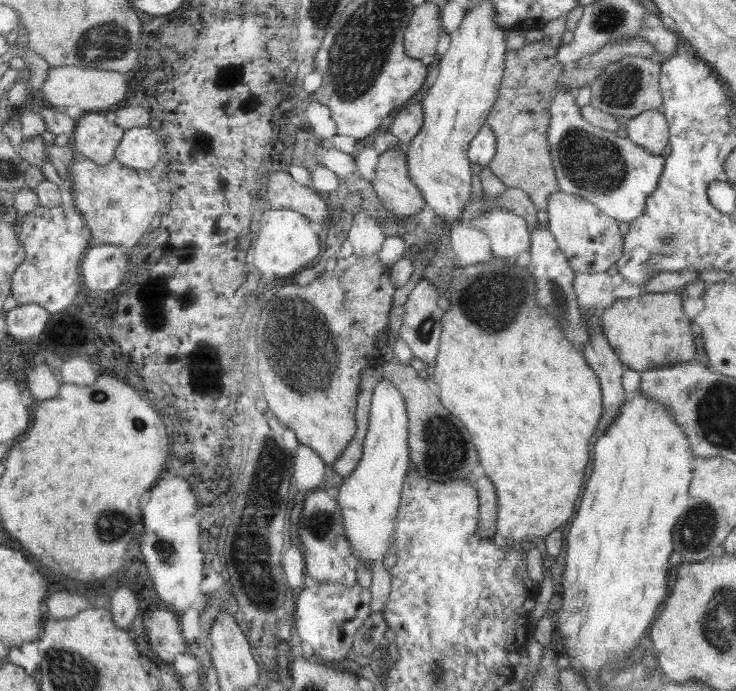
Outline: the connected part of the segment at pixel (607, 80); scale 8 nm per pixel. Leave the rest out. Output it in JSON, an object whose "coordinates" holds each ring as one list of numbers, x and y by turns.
{"coordinates":[[625,56,607,67,589,84,590,105,604,113,631,119,642,112,662,112,664,98,659,87,661,63,656,58]]}

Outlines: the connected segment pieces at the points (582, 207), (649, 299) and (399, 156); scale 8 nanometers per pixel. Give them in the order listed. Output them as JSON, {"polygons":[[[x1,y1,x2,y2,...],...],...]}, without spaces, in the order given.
{"polygons":[[[562,190,553,192,547,201,547,226,575,273,606,272,622,256,623,235,620,233,620,223,617,220,600,211,589,200]],[[642,291,636,297,616,299,608,308,600,311,601,331,626,368,641,373,697,358,694,335,692,335,692,327,690,327,692,320,684,315,683,298,684,295,680,292,650,293]],[[395,147,379,155,374,176,374,192,395,215,417,215,427,203,410,178,404,149]]]}

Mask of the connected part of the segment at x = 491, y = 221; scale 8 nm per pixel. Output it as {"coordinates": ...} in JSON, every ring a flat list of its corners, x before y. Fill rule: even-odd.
{"coordinates":[[504,207,485,211,473,218,470,225,488,235,491,250,496,257,514,259,521,252,530,251,531,231,527,222]]}

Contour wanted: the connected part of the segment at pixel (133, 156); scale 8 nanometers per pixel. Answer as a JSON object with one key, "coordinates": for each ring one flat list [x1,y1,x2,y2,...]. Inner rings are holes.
{"coordinates":[[152,128,126,130,115,152,115,159,128,168,150,170,158,162,158,138]]}

